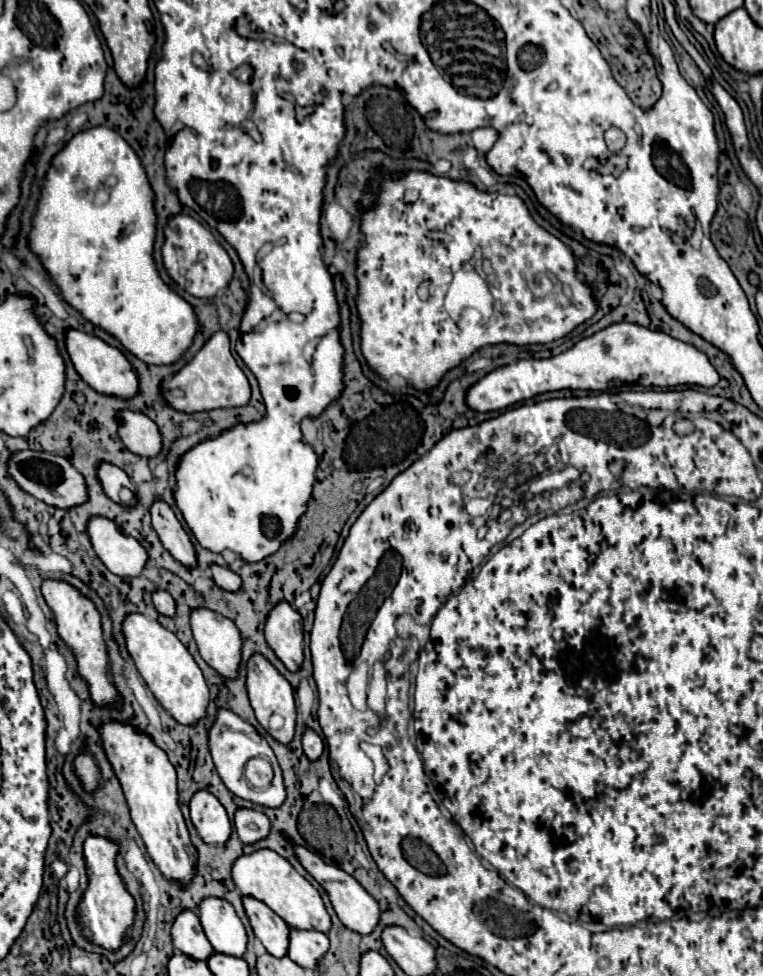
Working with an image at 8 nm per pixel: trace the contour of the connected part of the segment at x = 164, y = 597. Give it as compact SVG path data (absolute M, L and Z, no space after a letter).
M156 590L152 594L152 600L154 600L154 606L156 606L156 610L160 614L164 614L164 616L174 616L176 614L176 602L174 602L174 598L168 592Z

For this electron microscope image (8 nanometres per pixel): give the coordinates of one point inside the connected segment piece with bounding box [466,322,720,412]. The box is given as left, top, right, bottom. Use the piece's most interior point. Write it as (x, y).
(622, 354)

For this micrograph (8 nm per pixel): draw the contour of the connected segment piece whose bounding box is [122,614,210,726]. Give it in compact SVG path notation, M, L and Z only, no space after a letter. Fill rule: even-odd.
M128 614L122 630L126 636L128 652L160 706L184 726L194 726L198 720L202 720L210 704L210 690L202 670L198 668L192 654L184 648L184 644L156 620L150 620L142 614Z

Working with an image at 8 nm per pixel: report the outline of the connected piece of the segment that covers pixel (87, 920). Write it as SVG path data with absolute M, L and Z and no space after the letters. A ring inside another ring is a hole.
M88 836L84 840L88 886L78 904L78 924L84 930L86 940L90 940L92 944L96 944L108 952L118 952L122 948L122 944L128 940L128 932L136 920L136 900L128 892L128 888L116 868L118 852L120 852L120 844L112 838Z

